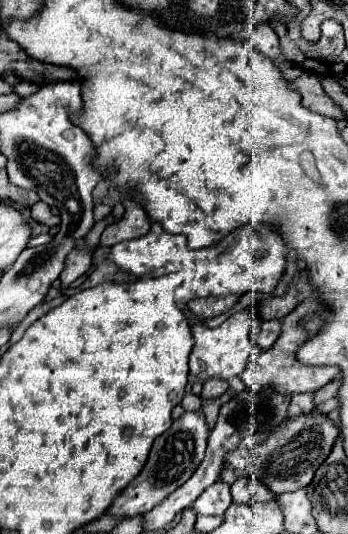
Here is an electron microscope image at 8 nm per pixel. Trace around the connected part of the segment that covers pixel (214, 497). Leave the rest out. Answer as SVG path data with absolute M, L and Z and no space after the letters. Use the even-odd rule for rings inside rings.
M219 480L213 486L205 488L201 496L191 504L197 516L223 516L225 510L231 506L231 484Z

